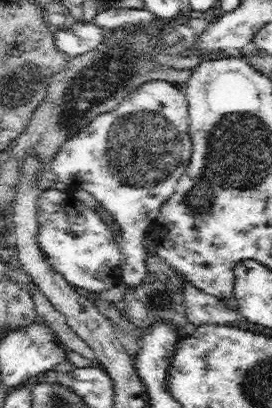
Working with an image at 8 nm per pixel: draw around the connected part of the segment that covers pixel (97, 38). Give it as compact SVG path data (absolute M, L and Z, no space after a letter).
M75 22L69 27L69 29L59 29L59 32L54 34L55 47L69 57L95 50L99 44L106 41L104 30L94 22L89 24Z

